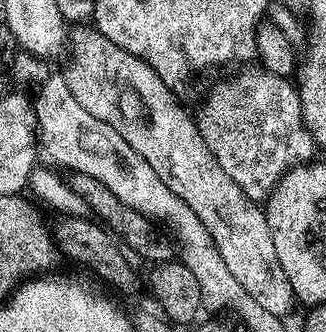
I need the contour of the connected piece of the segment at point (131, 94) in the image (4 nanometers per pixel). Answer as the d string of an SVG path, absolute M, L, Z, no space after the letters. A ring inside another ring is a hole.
M82 24L77 28L71 29L68 34L68 50L71 50L78 59L71 64L67 70L64 70L64 77L68 88L72 92L72 96L76 96L76 100L80 100L80 104L87 112L92 112L92 116L96 116L96 120L104 120L104 124L112 124L112 128L116 128L116 132L120 132L120 136L124 136L124 140L128 140L128 144L132 144L132 148L136 148L136 152L140 152L140 156L144 156L144 160L148 160L148 164L152 164L152 169L156 171L156 176L160 176L160 180L164 180L164 184L168 186L184 202L188 204L188 208L192 208L192 212L196 212L196 216L200 218L204 224L204 228L208 230L214 241L214 246L220 252L220 256L224 256L224 264L228 264L228 272L232 272L232 276L236 276L236 284L240 284L243 295L252 300L256 300L256 304L260 304L260 308L264 308L264 312L272 312L279 316L286 316L293 306L296 306L294 297L294 289L292 284L288 284L288 276L284 276L284 268L280 266L280 256L276 256L276 244L272 244L272 232L268 228L268 220L266 219L265 209L259 203L251 202L244 196L244 192L232 180L232 176L228 176L228 172L224 172L224 168L220 168L220 164L216 160L216 156L212 156L212 152L208 148L208 144L204 144L204 136L200 136L198 131L198 123L184 107L178 103L178 98L174 95L175 91L159 76L152 67L144 60L140 60L140 56L134 56L132 52L124 52L124 48L120 48L120 44L112 44L112 40L108 40L108 36L104 36L96 28Z

